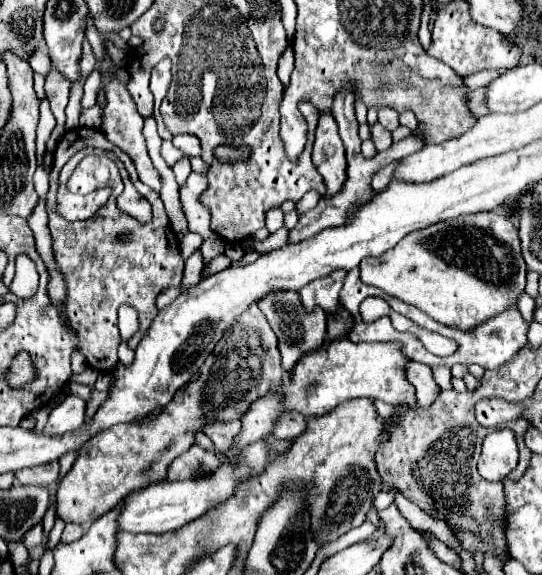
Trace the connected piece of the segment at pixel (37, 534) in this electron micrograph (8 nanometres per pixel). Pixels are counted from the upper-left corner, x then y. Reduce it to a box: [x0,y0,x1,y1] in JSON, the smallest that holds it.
[22,522,44,558]

